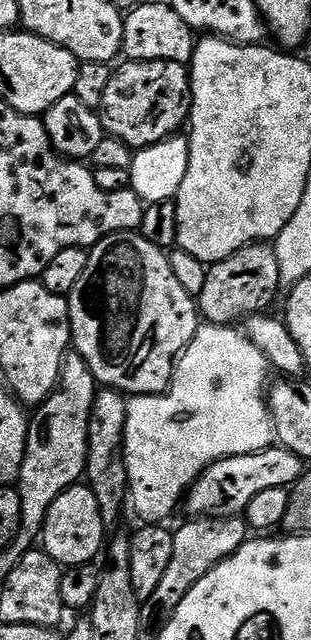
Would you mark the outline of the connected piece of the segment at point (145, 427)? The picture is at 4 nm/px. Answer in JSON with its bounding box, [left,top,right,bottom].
[124,323,275,524]

